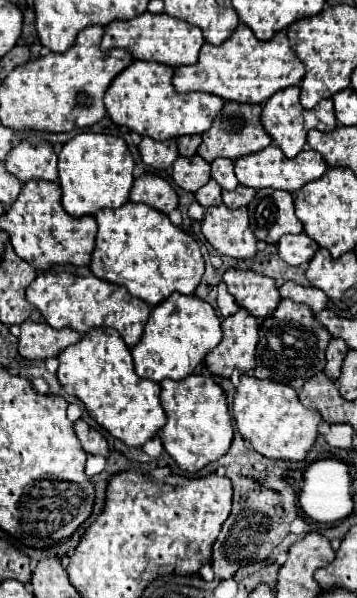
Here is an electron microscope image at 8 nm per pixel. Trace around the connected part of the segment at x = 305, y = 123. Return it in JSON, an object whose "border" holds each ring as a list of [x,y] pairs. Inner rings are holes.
{"border":[[[288,87],[288,89],[282,89],[278,93],[274,93],[264,109],[262,109],[262,117],[260,117],[260,123],[264,127],[264,131],[272,137],[272,141],[276,143],[276,147],[282,149],[282,153],[286,153],[286,157],[294,159],[306,145],[306,133],[310,129],[318,129],[318,131],[324,131],[324,133],[330,133],[336,129],[336,117],[334,117],[334,105],[332,105],[332,99],[326,99],[322,103],[318,103],[318,107],[306,111],[302,105],[300,105],[300,89],[298,87]]]}

